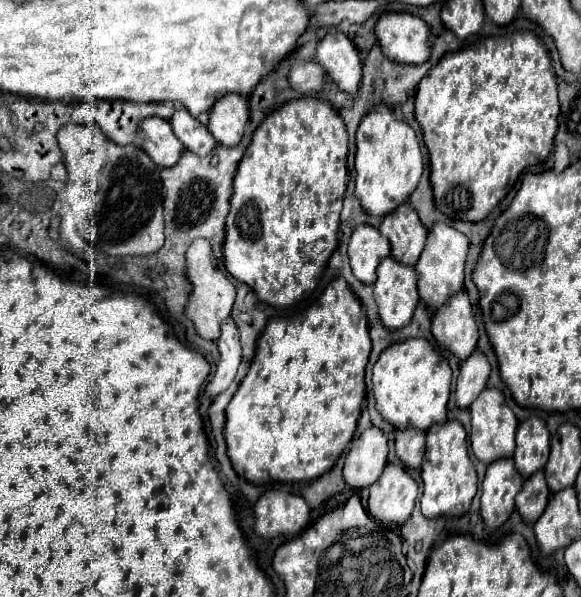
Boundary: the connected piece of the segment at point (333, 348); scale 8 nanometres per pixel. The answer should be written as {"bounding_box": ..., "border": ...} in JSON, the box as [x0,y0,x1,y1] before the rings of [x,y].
{"bounding_box":[226,277,372,485],"border":[[[338,277],[334,279],[326,291],[318,297],[318,301],[314,305],[310,305],[306,309],[306,313],[296,315],[296,317],[276,317],[272,319],[264,333],[258,339],[258,347],[256,347],[256,355],[252,359],[252,365],[248,369],[248,375],[244,377],[244,381],[240,383],[236,395],[232,397],[228,409],[226,409],[226,443],[228,443],[228,457],[232,461],[234,471],[256,485],[268,483],[268,481],[280,481],[280,483],[312,483],[314,479],[322,477],[324,473],[328,473],[332,469],[332,465],[336,463],[336,459],[342,455],[342,451],[346,449],[346,445],[352,441],[354,431],[356,431],[356,421],[360,417],[360,409],[362,409],[362,401],[364,401],[364,367],[368,363],[372,345],[370,345],[370,333],[368,333],[368,317],[362,309],[362,303],[356,299],[356,295],[350,291],[348,283]]]}

